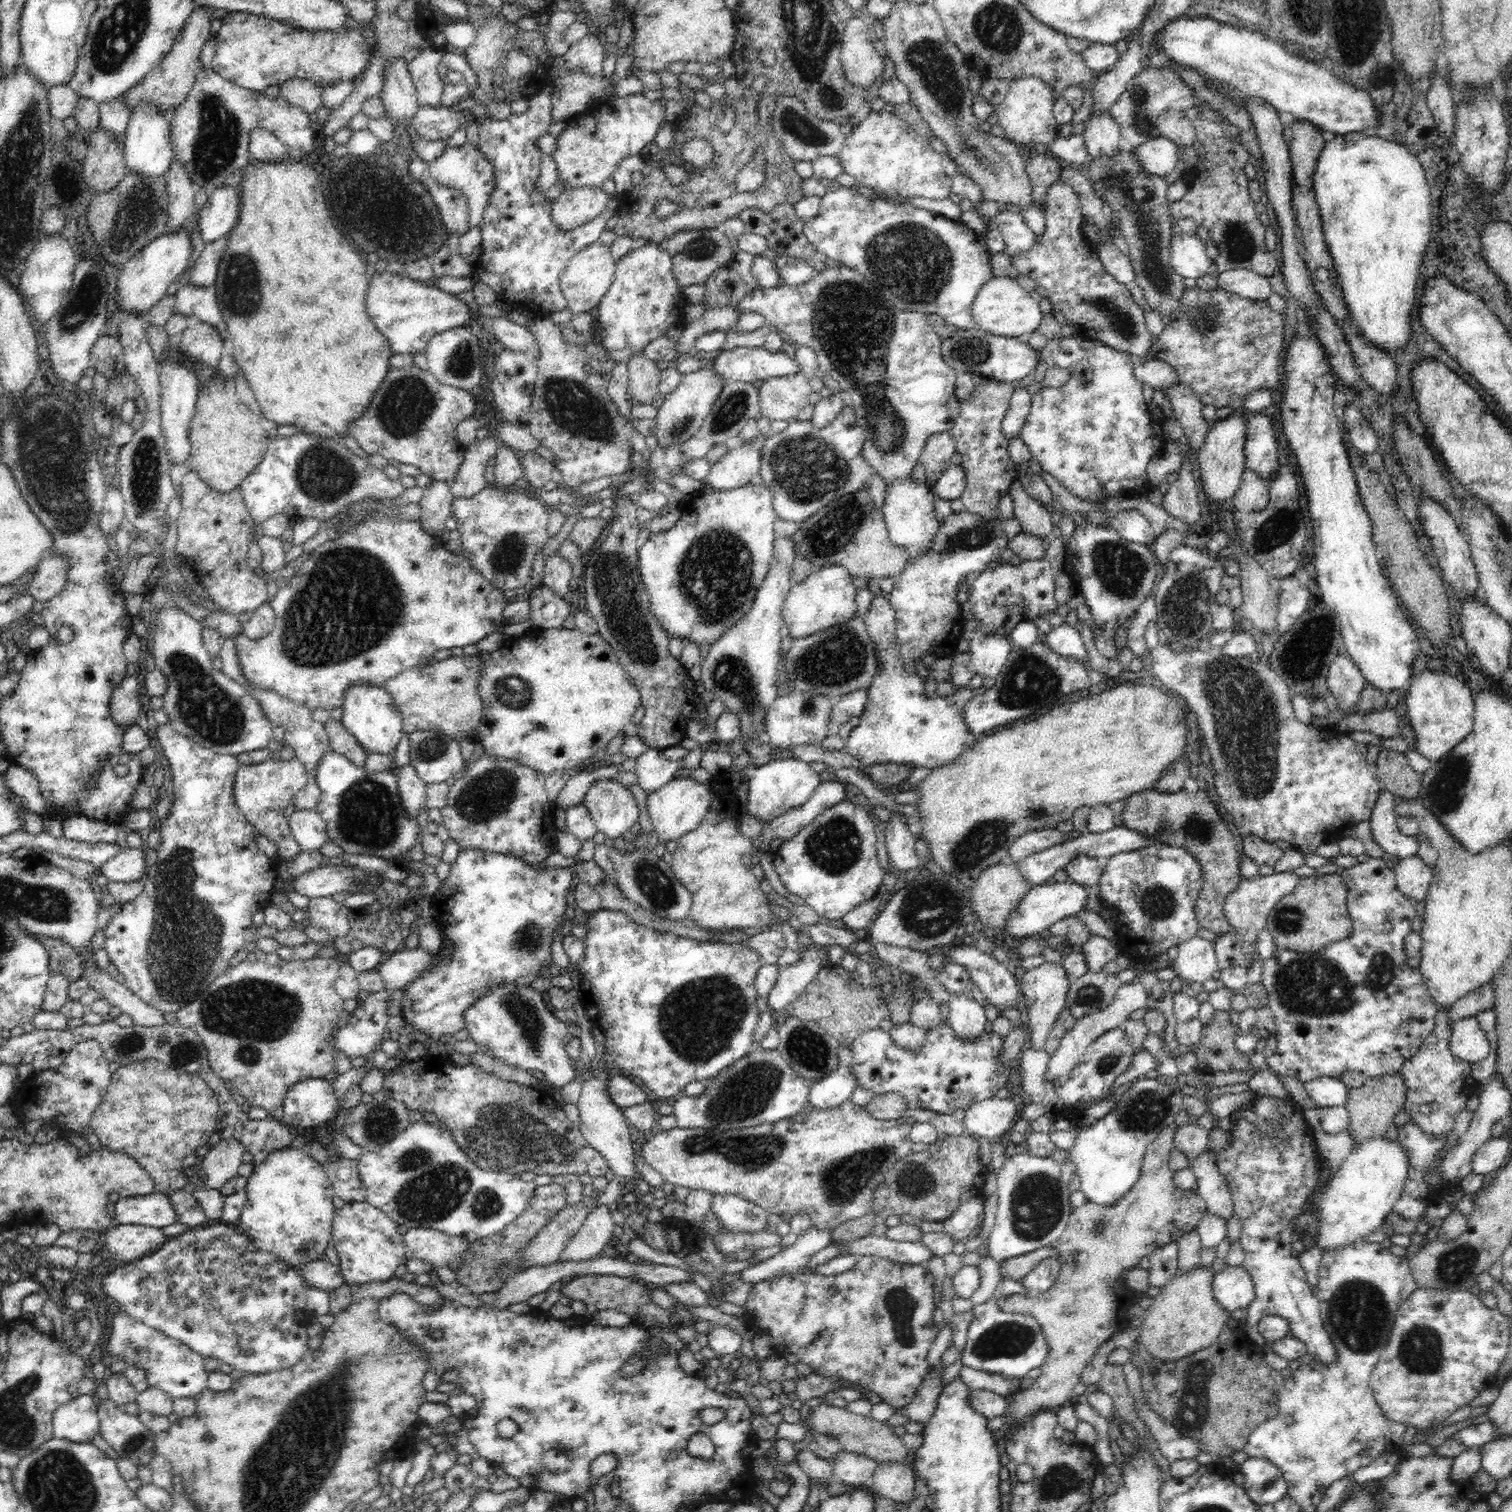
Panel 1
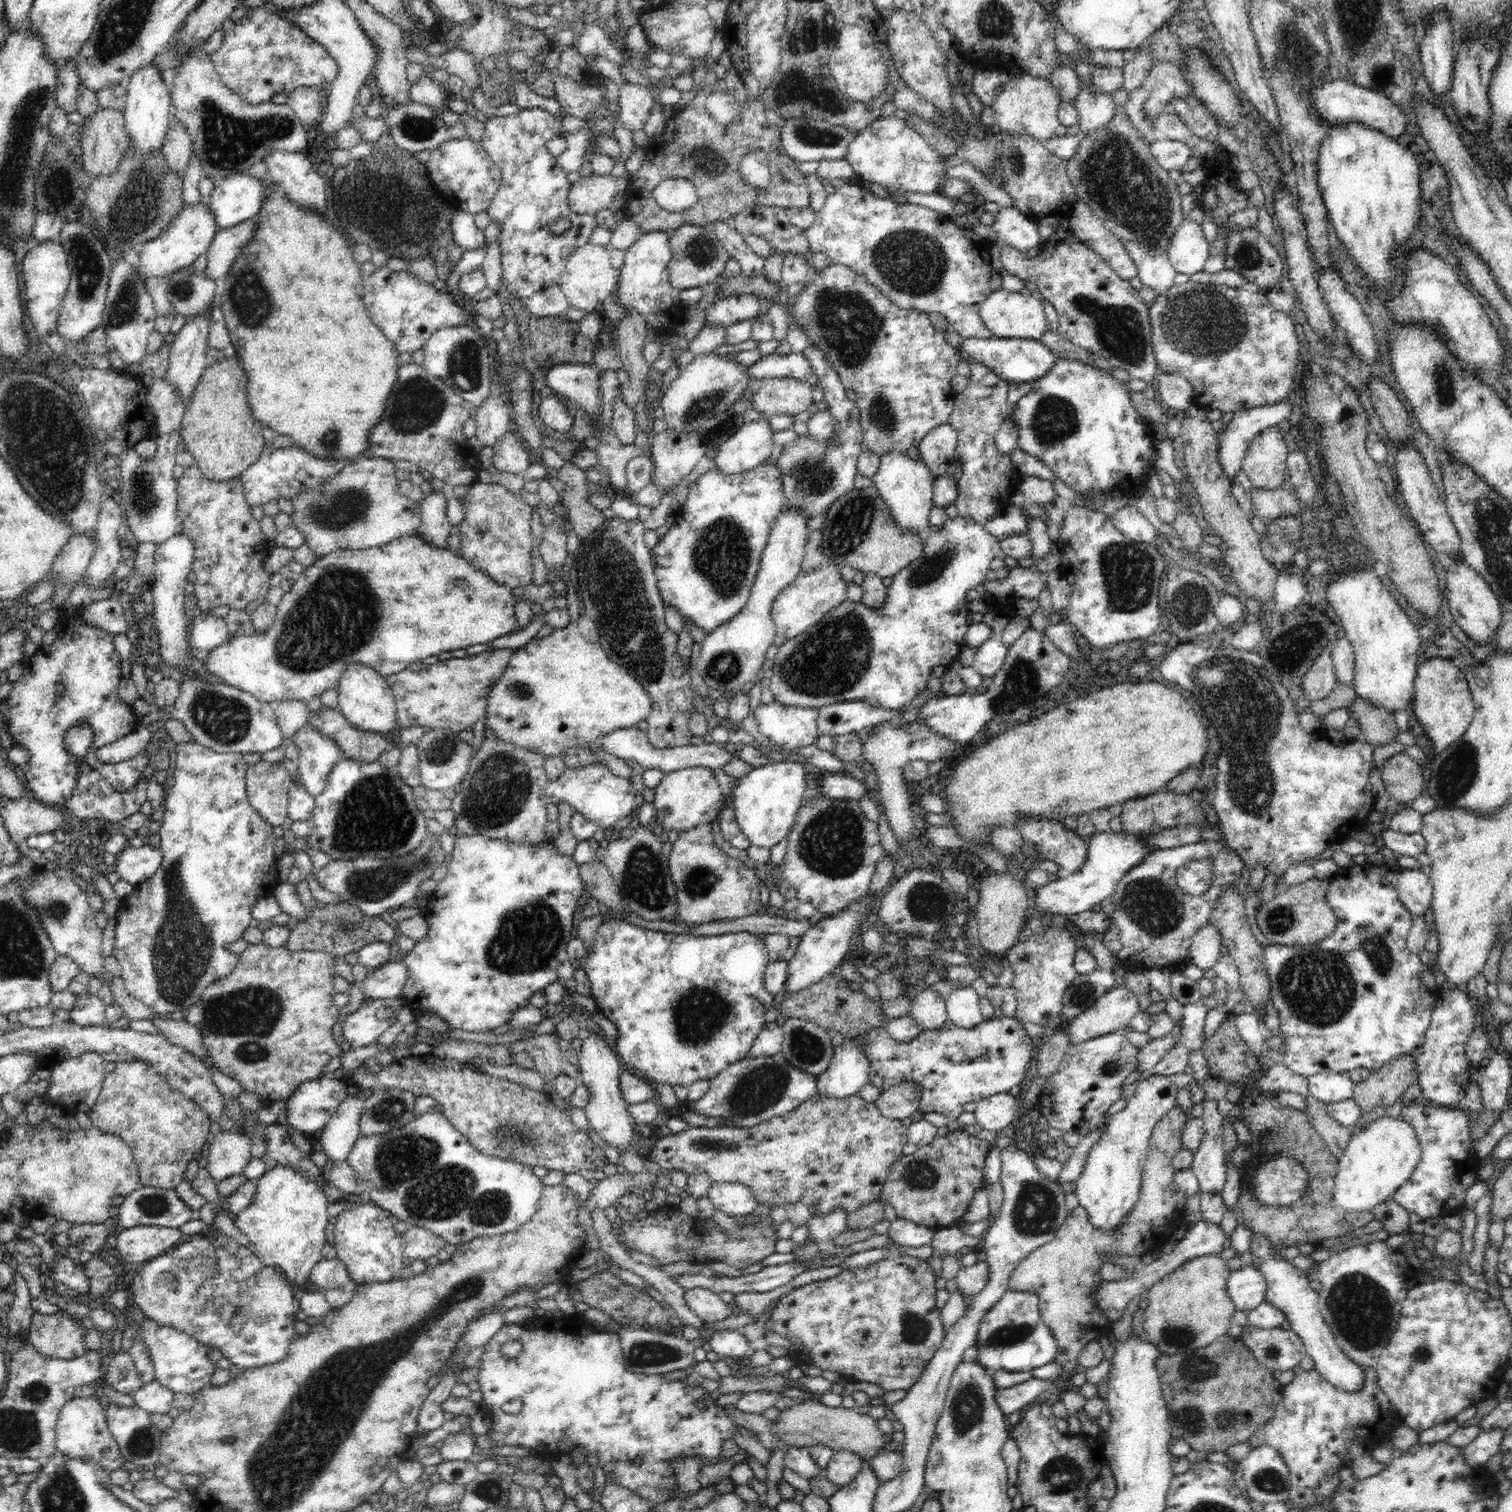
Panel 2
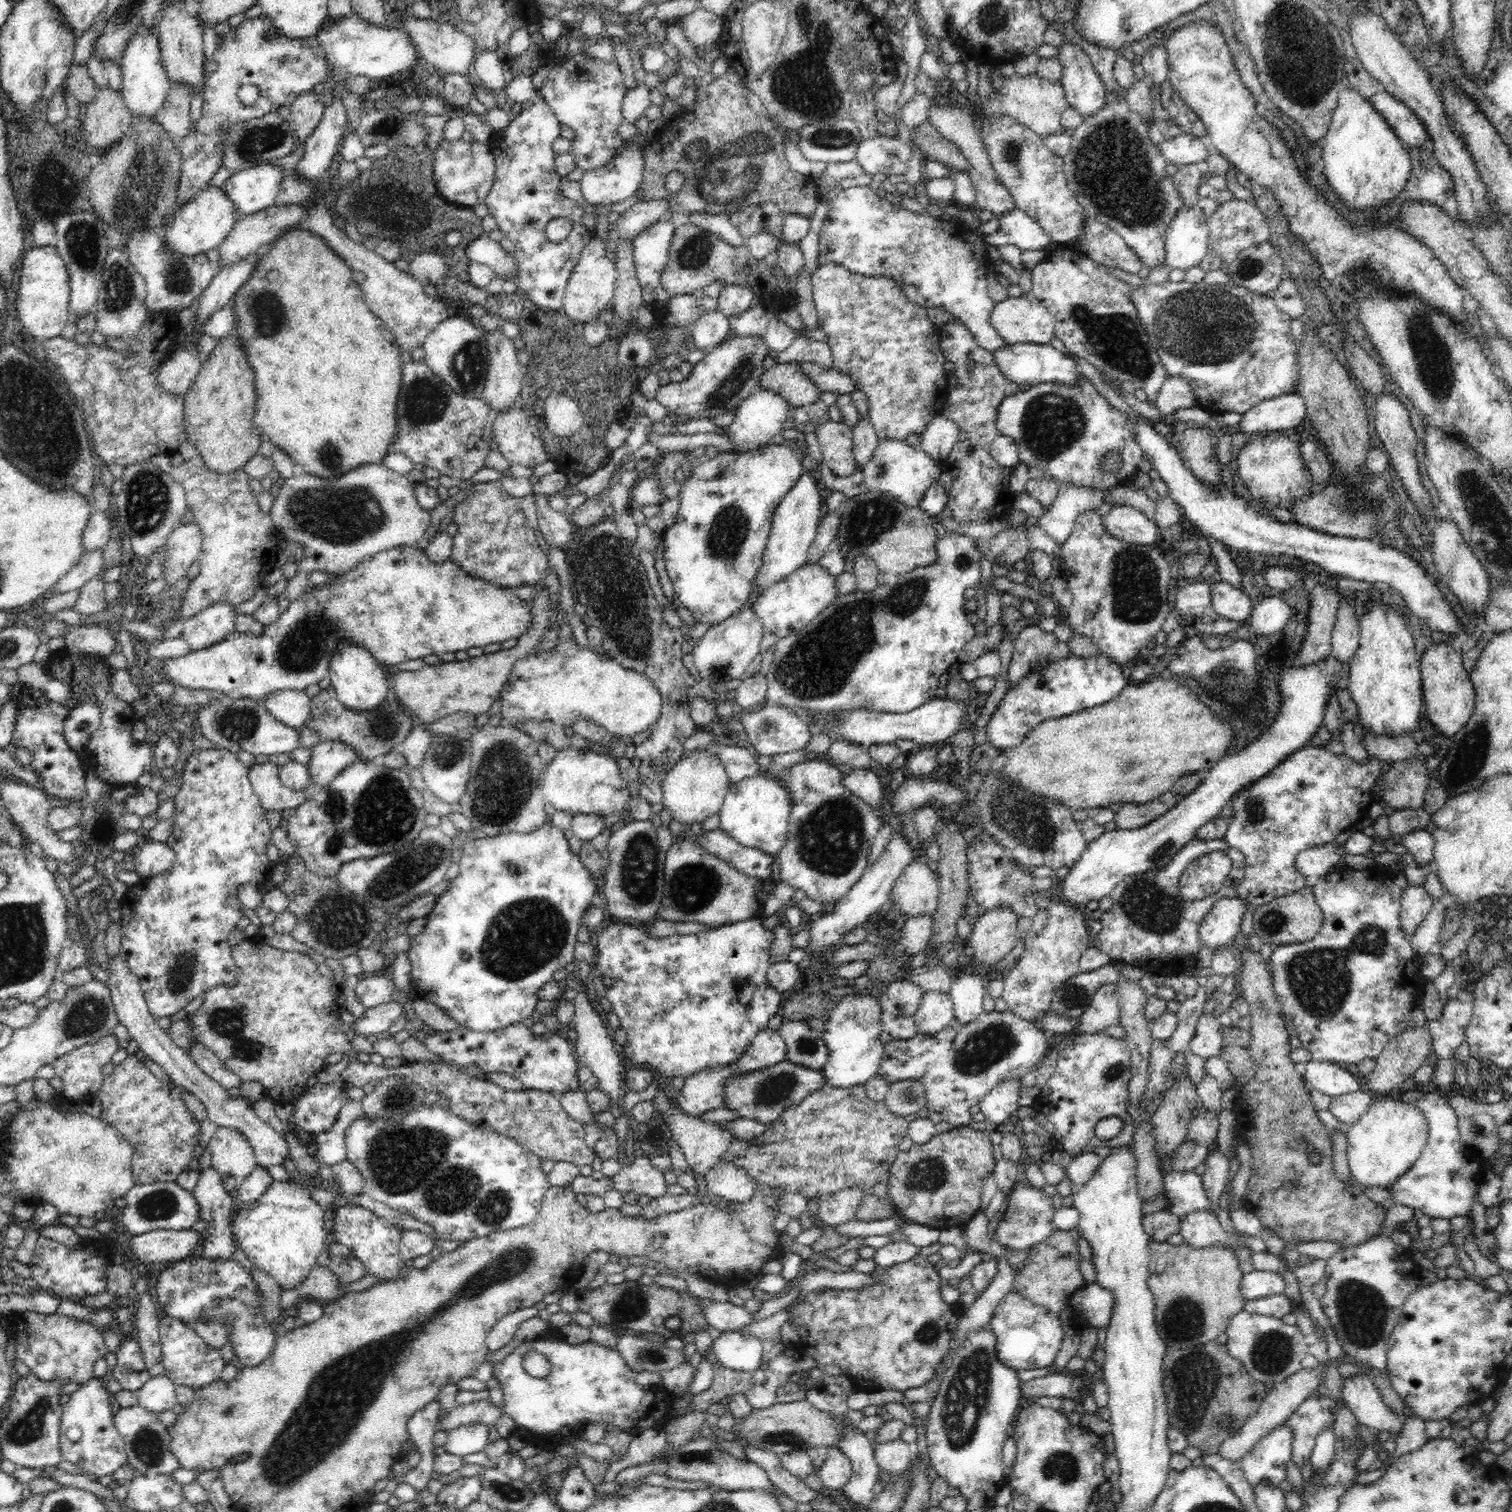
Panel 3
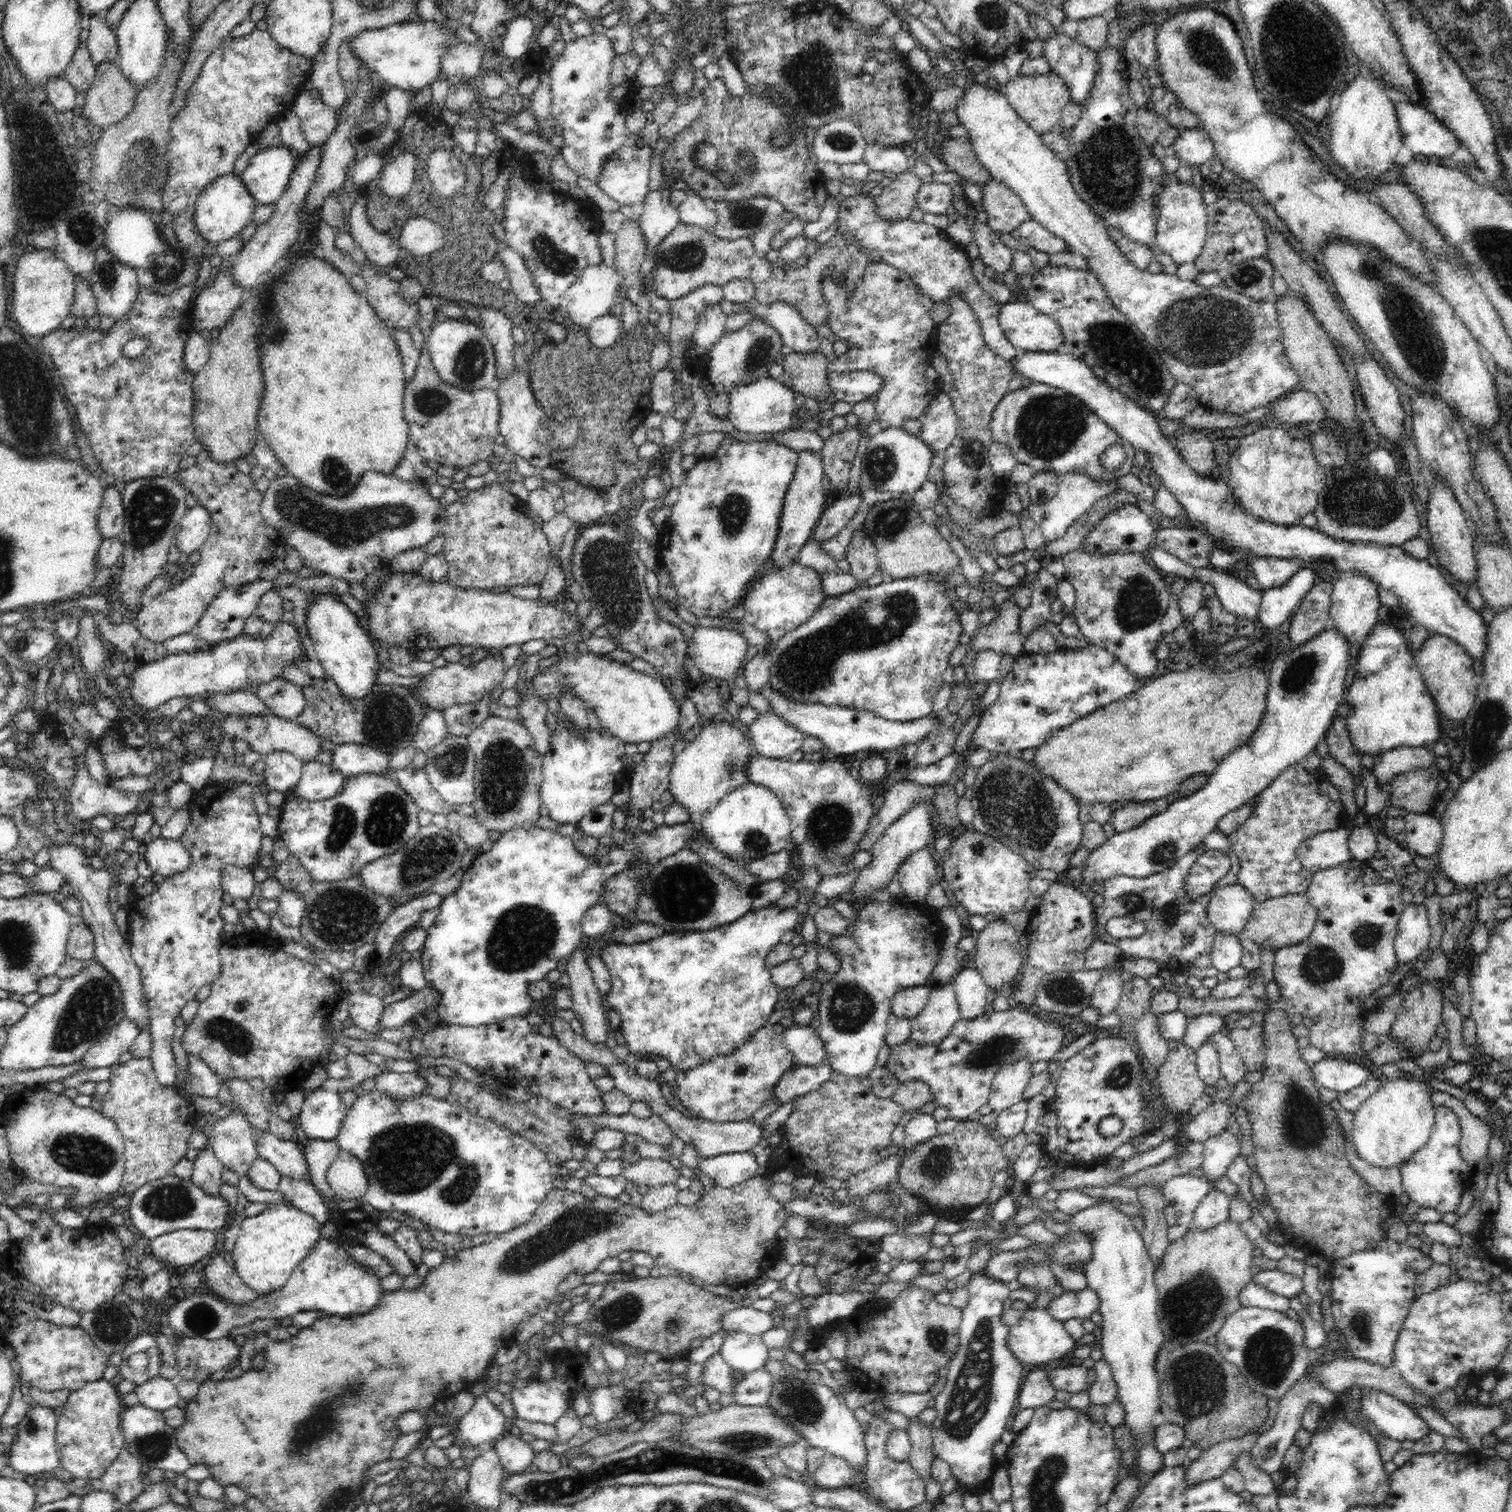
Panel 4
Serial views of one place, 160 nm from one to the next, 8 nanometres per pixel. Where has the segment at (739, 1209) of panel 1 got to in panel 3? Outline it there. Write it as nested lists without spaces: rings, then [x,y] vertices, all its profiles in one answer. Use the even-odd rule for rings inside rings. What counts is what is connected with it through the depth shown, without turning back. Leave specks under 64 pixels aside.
[[[722,1160],[706,1173],[704,1182],[707,1192],[720,1196],[728,1203],[738,1204],[748,1202],[757,1186],[755,1180],[744,1169]]]

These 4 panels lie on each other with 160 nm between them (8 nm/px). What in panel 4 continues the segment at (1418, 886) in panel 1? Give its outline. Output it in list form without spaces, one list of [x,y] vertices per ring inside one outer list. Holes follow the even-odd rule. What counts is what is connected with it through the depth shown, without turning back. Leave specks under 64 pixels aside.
[[[1408,904],[1404,908],[1393,946],[1403,973],[1425,951],[1431,939],[1427,908],[1424,904]]]

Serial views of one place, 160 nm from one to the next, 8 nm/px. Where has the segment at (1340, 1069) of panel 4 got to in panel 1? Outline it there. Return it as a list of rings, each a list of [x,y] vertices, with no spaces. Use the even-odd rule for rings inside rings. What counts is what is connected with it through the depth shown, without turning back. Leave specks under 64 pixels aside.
[[[1330,1076],[1316,1078],[1303,1085],[1310,1098],[1320,1107],[1344,1105],[1350,1090],[1339,1078]]]

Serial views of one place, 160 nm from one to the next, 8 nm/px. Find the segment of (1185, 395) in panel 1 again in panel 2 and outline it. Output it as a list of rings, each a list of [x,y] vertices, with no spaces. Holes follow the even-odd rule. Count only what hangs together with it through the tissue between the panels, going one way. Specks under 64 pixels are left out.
[[[1190,404],[1186,408],[1184,419],[1181,420],[1182,428],[1179,438],[1184,441],[1184,464],[1188,470],[1188,485],[1195,488],[1199,498],[1200,508],[1210,528],[1213,528],[1215,536],[1219,536],[1224,543],[1224,562],[1232,571],[1232,589],[1244,599],[1254,598],[1259,602],[1267,602],[1275,596],[1276,576],[1280,573],[1262,555],[1260,549],[1259,534],[1252,527],[1248,515],[1242,511],[1236,498],[1232,495],[1230,482],[1218,459],[1218,437],[1216,430],[1212,428],[1207,419],[1207,411]]]

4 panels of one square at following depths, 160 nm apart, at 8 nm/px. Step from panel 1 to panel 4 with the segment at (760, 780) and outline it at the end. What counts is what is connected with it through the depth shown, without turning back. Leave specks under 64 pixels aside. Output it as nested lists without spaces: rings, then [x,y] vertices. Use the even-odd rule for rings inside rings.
[[[748,781],[728,793],[700,816],[700,827],[714,848],[732,859],[759,859],[780,850],[793,850],[791,820],[779,796],[768,788]]]

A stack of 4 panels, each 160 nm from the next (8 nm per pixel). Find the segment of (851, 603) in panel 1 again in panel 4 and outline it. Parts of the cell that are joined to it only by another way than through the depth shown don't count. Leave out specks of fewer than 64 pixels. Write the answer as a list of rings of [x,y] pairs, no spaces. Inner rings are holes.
[[[792,562],[784,568],[770,569],[769,574],[750,584],[741,601],[745,610],[743,621],[765,632],[772,641],[777,641],[804,624],[826,597],[820,573],[798,562]]]

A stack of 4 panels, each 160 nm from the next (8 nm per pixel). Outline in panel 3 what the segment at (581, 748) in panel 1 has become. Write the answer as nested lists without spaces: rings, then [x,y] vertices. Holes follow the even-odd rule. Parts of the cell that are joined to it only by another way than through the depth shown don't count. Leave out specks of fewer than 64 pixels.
[[[560,622],[558,640],[554,648],[545,651],[528,653],[518,659],[512,667],[510,677],[500,691],[500,716],[503,723],[524,731],[522,722],[526,720],[551,720],[561,726],[572,726],[576,718],[591,720],[599,727],[620,737],[632,738],[635,734],[648,731],[655,724],[661,713],[662,697],[652,687],[648,676],[635,670],[628,670],[609,656],[599,654],[576,643],[572,626],[568,622]]]

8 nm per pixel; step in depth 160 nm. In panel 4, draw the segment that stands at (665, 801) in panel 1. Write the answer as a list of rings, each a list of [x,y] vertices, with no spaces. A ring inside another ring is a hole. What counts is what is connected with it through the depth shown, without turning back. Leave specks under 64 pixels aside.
[[[719,717],[701,728],[696,738],[686,742],[684,750],[675,756],[669,776],[670,794],[674,796],[675,802],[689,812],[689,820],[693,823],[700,823],[700,816],[706,810],[710,810],[728,793],[750,781],[745,764],[754,752],[742,726],[737,721],[733,721],[733,724],[726,723]]]

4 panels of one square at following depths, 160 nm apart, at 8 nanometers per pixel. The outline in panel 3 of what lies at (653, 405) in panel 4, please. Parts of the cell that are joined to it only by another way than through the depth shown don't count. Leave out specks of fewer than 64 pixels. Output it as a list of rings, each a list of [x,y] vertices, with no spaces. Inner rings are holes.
[[[737,336],[725,340],[714,347],[702,361],[693,366],[690,375],[681,382],[660,385],[656,394],[656,401],[666,407],[669,414],[677,419],[708,418],[714,421],[717,416],[733,413],[736,408],[747,400],[754,392],[761,388],[759,385],[764,356],[770,348],[764,342],[764,336]]]

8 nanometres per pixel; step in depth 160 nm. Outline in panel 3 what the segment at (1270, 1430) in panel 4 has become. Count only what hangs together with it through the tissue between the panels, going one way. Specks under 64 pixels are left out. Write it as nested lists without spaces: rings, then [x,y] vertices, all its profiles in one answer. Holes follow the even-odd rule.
[[[1284,1422],[1239,1460],[1246,1482],[1253,1490],[1257,1486],[1279,1488],[1280,1482],[1286,1480],[1286,1468],[1291,1460],[1292,1436],[1292,1429]]]

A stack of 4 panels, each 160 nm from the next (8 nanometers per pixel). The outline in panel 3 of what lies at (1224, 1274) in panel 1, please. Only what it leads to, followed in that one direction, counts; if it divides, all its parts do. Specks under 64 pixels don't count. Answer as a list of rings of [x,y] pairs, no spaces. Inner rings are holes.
[[[1252,1271],[1243,1274],[1240,1283],[1240,1294],[1245,1300],[1268,1298],[1284,1293],[1284,1277],[1271,1271]]]

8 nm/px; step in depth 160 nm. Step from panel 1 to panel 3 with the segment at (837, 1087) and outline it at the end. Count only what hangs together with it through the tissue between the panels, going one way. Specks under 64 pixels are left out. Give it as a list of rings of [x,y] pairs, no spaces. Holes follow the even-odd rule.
[[[847,995],[834,1006],[824,1032],[820,1033],[828,1047],[828,1058],[820,1069],[825,1081],[838,1088],[850,1088],[864,1084],[877,1075],[879,1064],[883,1059],[884,1045],[880,1035],[884,1031],[886,1019],[881,1004],[876,997],[865,995]]]

